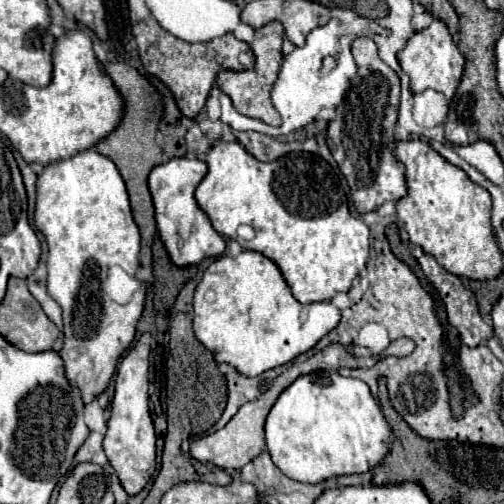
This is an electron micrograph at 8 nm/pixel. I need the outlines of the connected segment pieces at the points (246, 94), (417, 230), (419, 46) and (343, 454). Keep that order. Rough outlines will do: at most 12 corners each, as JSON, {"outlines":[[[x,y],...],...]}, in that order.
{"outlines":[[[280,22],[256,30],[254,70],[218,74],[246,116],[278,126],[270,90],[282,66]],[[422,140],[398,142],[410,242],[442,268],[498,278],[490,194]],[[434,20],[398,52],[410,90],[450,100],[464,56]],[[296,378],[266,418],[298,482],[364,474],[390,452],[366,382]]]}

